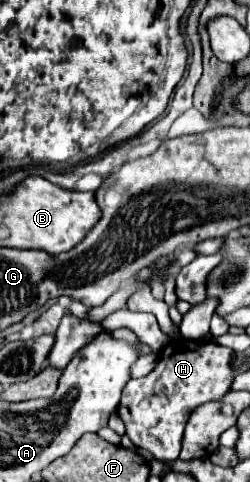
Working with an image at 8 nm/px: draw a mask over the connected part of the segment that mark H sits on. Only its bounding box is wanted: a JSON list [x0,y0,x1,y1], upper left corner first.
[118,339,232,461]

